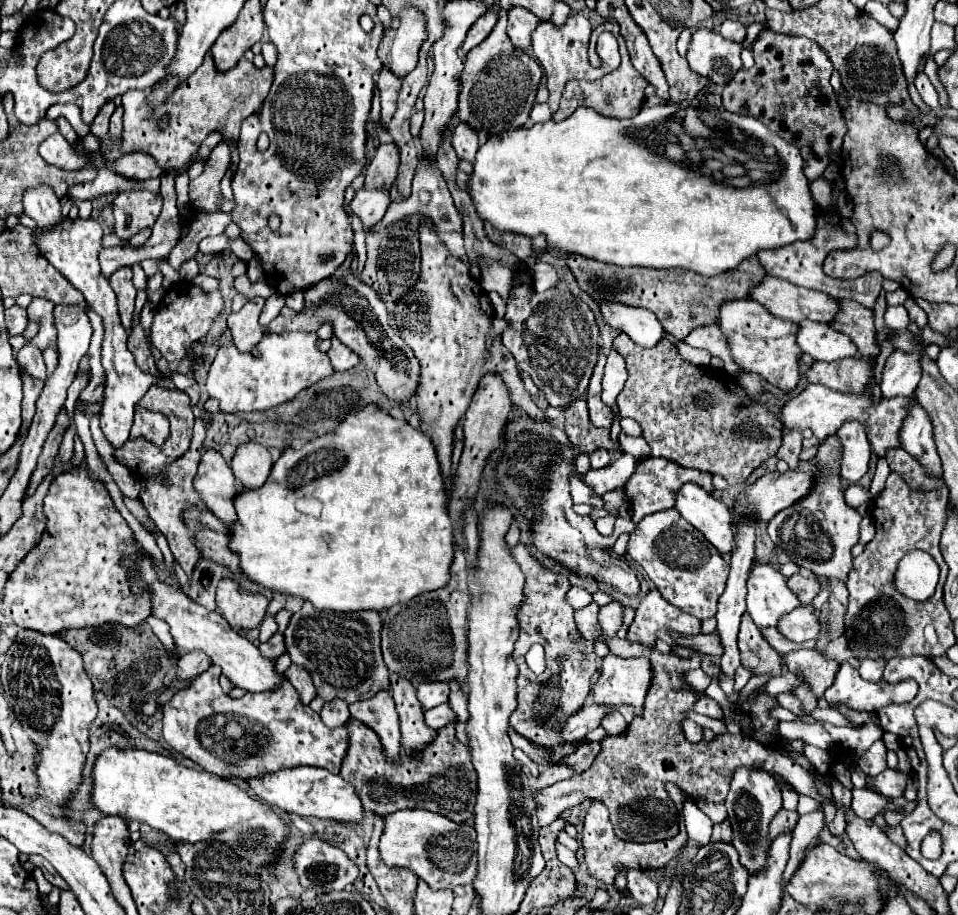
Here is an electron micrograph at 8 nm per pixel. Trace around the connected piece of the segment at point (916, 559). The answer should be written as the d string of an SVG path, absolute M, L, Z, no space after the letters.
M908 551L894 573L894 587L908 599L926 601L934 595L938 583L938 565L926 551Z

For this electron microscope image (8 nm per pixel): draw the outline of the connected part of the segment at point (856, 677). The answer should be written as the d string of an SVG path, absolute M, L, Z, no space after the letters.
M842 663L832 687L826 689L828 703L844 703L856 711L878 711L886 705L908 703L918 693L918 683L914 679L904 679L900 683L888 681L864 681L850 663Z

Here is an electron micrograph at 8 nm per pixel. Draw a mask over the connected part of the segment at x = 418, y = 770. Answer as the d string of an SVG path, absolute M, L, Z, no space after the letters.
M348 721L346 729L350 733L350 751L346 753L346 759L342 763L342 771L339 774L350 785L354 785L366 811L372 811L376 815L388 815L388 813L400 811L400 809L428 809L434 813L442 813L452 821L472 819L472 813L474 813L474 767L470 763L470 749L464 743L456 741L456 737L454 737L454 723L450 723L450 727L438 731L436 741L430 743L430 751L426 751L426 755L422 755L424 759L422 759L422 763L418 763L418 767L414 767L414 763L406 763L406 755L400 757L398 765L386 763L386 759L382 755L382 745L378 745L378 737L366 725L362 725L358 721Z

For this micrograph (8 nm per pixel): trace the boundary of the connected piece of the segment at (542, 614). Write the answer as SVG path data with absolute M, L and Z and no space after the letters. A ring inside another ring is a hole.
M522 543L512 547L512 551L526 575L526 603L522 605L518 617L522 621L522 627L512 653L520 669L520 677L518 677L518 709L510 717L510 725L524 737L532 739L534 743L556 745L560 737L554 739L554 731L558 731L560 723L566 721L574 713L574 709L580 709L584 699L588 697L590 677L598 669L594 643L584 641L576 631L572 617L574 609L566 601L566 593L570 589L568 577L556 575L550 569L542 567L542 563L536 561L528 553L528 547ZM534 643L542 643L546 651L546 671L542 675L534 675L524 661L524 655Z

